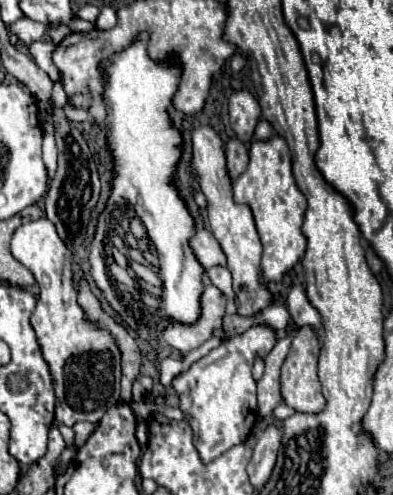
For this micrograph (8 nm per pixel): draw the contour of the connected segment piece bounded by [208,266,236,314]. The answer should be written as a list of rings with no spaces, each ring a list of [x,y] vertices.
[[[226,266],[210,268],[210,270],[208,270],[208,276],[210,276],[212,284],[226,296],[226,300],[228,300],[226,312],[228,312],[228,314],[236,314],[236,304],[234,304],[236,296],[234,296],[234,290],[232,290],[232,276],[230,276],[228,268],[226,268]]]

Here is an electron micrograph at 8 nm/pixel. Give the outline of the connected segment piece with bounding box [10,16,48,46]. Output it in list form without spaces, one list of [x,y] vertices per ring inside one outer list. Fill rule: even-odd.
[[[23,16],[11,25],[10,31],[18,36],[20,41],[29,46],[33,41],[48,35],[46,24],[34,22]]]

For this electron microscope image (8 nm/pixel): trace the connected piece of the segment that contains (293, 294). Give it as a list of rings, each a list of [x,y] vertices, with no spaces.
[[[302,286],[290,288],[286,304],[288,304],[288,312],[290,312],[290,316],[292,316],[292,320],[294,320],[294,324],[298,328],[310,326],[310,328],[314,328],[314,332],[320,332],[322,322],[320,322],[318,310],[310,304],[310,300],[308,300],[308,296],[306,296]]]

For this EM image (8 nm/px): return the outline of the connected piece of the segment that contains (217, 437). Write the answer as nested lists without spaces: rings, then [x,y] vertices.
[[[256,324],[242,334],[226,338],[218,348],[194,362],[190,370],[174,378],[172,386],[180,396],[180,408],[194,432],[194,444],[204,464],[216,460],[226,450],[242,444],[256,420],[256,382],[252,378],[254,356],[266,356],[276,344],[276,330],[266,324]]]

